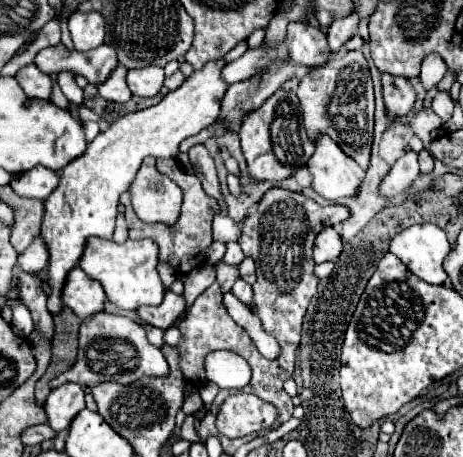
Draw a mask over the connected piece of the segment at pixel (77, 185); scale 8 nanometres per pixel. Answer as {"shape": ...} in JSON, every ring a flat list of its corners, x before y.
{"shape":[[211,59,203,69,193,71,193,75,187,77,179,89,167,93,157,105,153,105,149,109,135,111,135,113,127,113,125,117,111,123,107,131,99,133,87,145,87,151,79,159,71,161,67,167,61,169,57,189,45,199,45,213,43,213,43,223,41,223,41,237,45,241,45,247,49,249,47,283,49,283,51,293,47,295,47,309,51,311,51,315,59,315,61,309,65,307,63,299,61,299,61,295,63,295,61,291,65,287,69,271,79,263,79,259,85,251,87,239,89,237,103,237,103,239,113,237,119,195,125,193,127,187,131,185,135,171,139,171,139,167,141,167,141,161,149,155,151,157,177,157,177,147,183,139,197,135,201,129,209,127,219,117,221,99,227,91,227,83,221,77,223,67,225,67,225,59]]}

